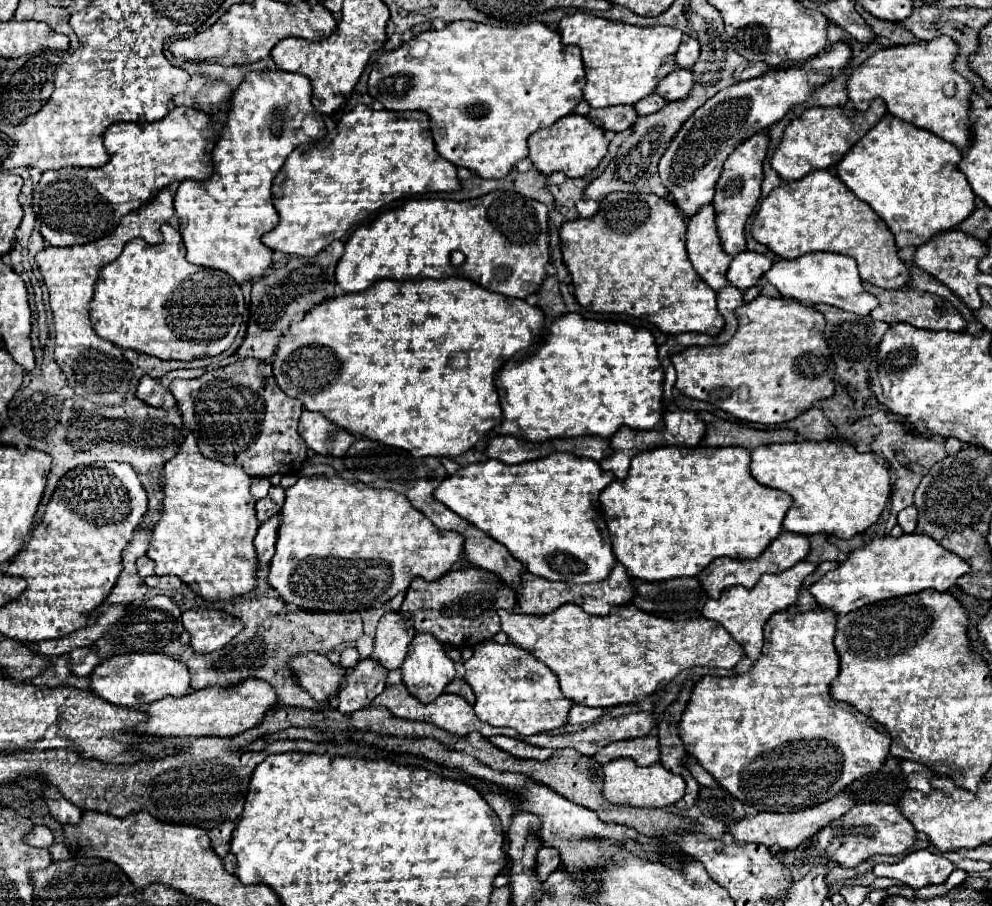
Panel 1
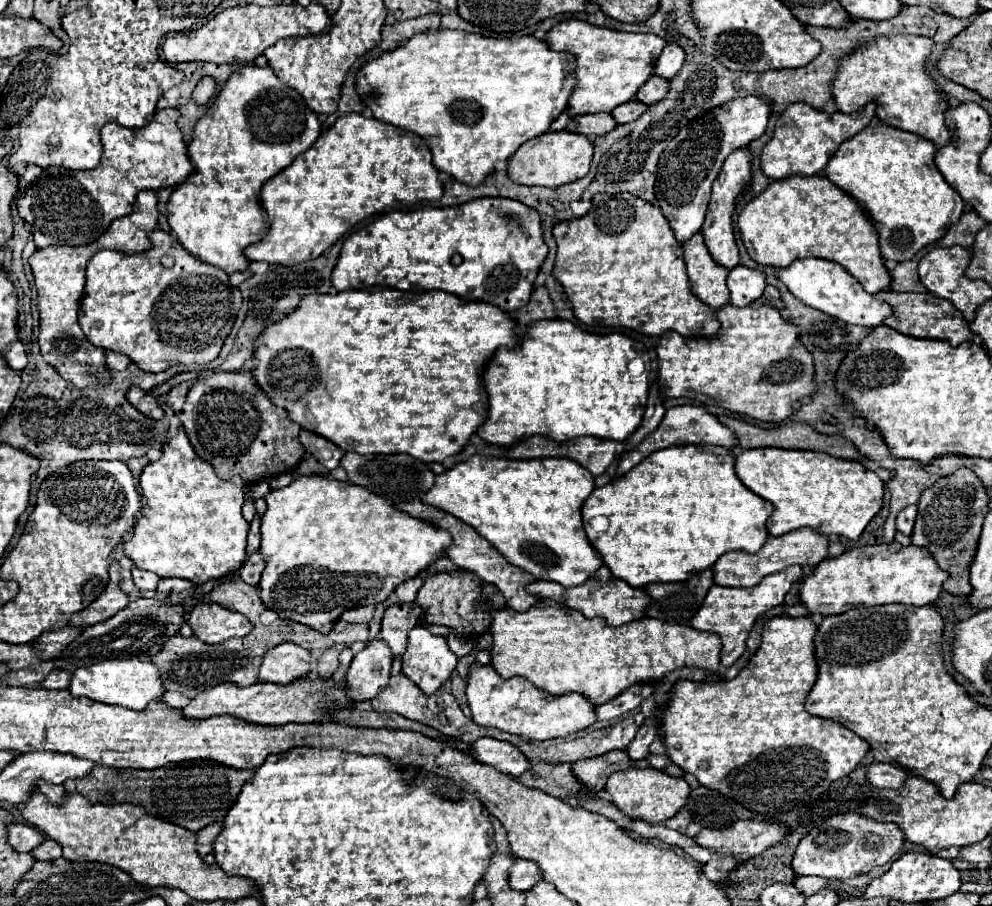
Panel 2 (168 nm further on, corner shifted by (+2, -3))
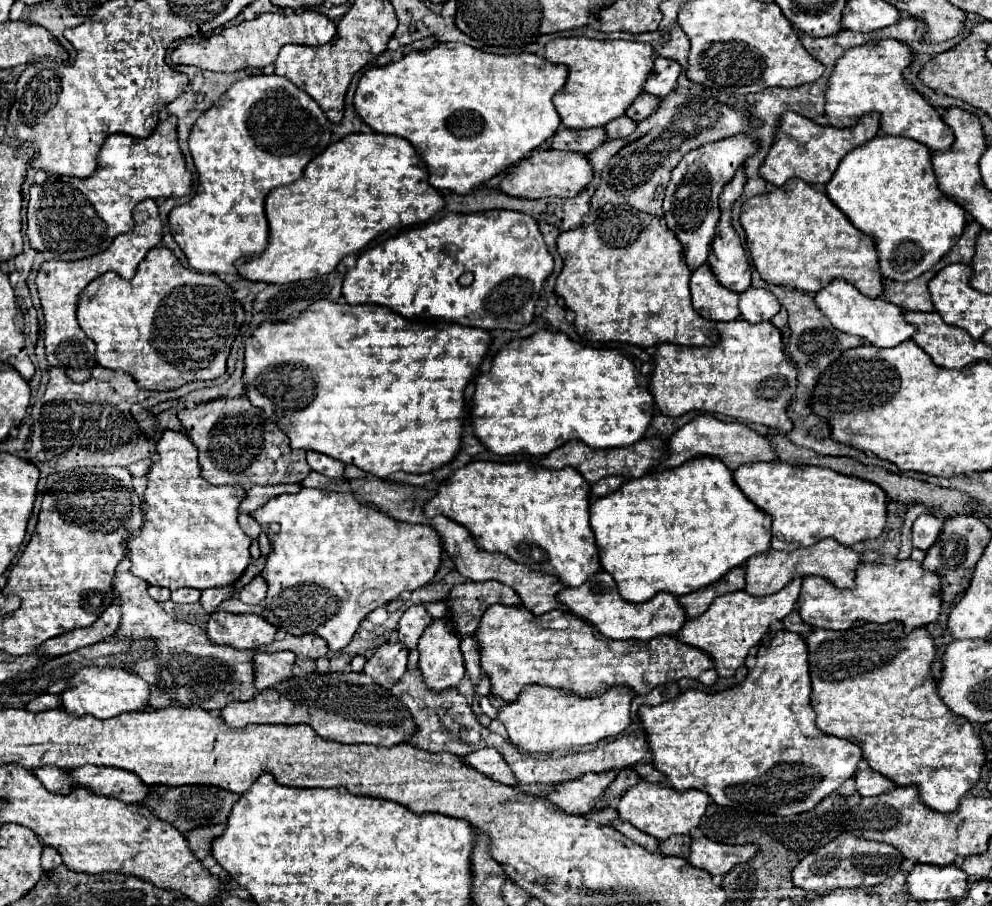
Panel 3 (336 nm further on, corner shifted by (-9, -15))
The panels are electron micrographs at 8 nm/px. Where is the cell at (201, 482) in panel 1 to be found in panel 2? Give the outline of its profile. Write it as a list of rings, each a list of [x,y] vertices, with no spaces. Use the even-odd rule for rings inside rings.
[[[182,428],[170,438],[164,446],[164,456],[156,462],[150,462],[140,476],[142,494],[148,498],[148,512],[142,512],[142,518],[136,522],[132,538],[126,540],[124,552],[140,570],[158,574],[160,578],[184,578],[192,584],[204,584],[210,580],[226,578],[228,574],[240,570],[246,560],[246,534],[248,522],[242,516],[244,504],[244,482],[240,476],[222,480],[216,476],[212,464],[200,460]]]

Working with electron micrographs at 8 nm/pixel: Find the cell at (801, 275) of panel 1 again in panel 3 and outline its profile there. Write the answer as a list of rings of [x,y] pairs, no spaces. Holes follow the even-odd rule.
[[[835,280],[829,286],[825,286],[821,292],[815,294],[817,306],[823,310],[823,314],[831,320],[831,324],[845,334],[853,334],[859,338],[865,338],[873,346],[879,348],[891,348],[905,340],[909,340],[917,328],[903,320],[903,310],[883,298],[867,298],[863,296],[855,286],[843,280]]]

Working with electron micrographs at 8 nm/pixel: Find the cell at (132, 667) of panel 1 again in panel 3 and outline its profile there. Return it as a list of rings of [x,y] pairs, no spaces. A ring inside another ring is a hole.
[[[81,668],[71,678],[71,686],[59,694],[63,710],[71,716],[95,716],[95,718],[113,718],[123,712],[147,708],[149,686],[137,674],[125,668]]]

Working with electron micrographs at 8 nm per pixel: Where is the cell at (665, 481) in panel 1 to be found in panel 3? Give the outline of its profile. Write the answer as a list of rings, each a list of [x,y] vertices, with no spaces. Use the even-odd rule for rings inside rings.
[[[703,456],[703,458],[691,458],[691,460],[683,462],[677,468],[667,468],[667,470],[661,470],[661,472],[645,474],[643,478],[637,478],[637,480],[627,480],[627,482],[621,484],[619,490],[597,498],[591,504],[591,530],[595,534],[595,546],[599,550],[599,562],[601,562],[603,570],[613,576],[621,598],[627,600],[627,602],[639,604],[639,602],[651,600],[657,592],[671,592],[671,594],[683,596],[683,594],[689,594],[693,590],[715,584],[715,580],[721,580],[731,568],[745,564],[755,554],[767,552],[769,550],[769,540],[771,540],[771,516],[767,512],[763,512],[761,508],[757,508],[749,498],[745,498],[745,494],[733,482],[733,474],[727,470],[727,466],[721,464],[721,460]]]

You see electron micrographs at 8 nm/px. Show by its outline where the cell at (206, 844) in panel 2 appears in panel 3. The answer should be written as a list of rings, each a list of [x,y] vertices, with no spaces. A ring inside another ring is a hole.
[[[221,824],[207,826],[207,828],[195,828],[195,832],[187,832],[185,838],[187,838],[187,844],[189,844],[191,852],[199,860],[203,860],[211,852],[211,840],[215,836],[219,836],[223,830],[225,830],[225,826],[221,826]]]

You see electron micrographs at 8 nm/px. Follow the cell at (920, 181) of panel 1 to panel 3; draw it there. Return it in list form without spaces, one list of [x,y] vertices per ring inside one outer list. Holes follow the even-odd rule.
[[[881,134],[875,136],[875,140],[861,144],[841,160],[825,192],[829,200],[847,214],[855,228],[873,238],[879,252],[881,274],[899,282],[915,280],[933,264],[937,264],[941,256],[947,254],[947,250],[959,240],[965,226],[965,210],[937,188],[937,180],[931,168],[931,150],[909,138],[893,138]]]

